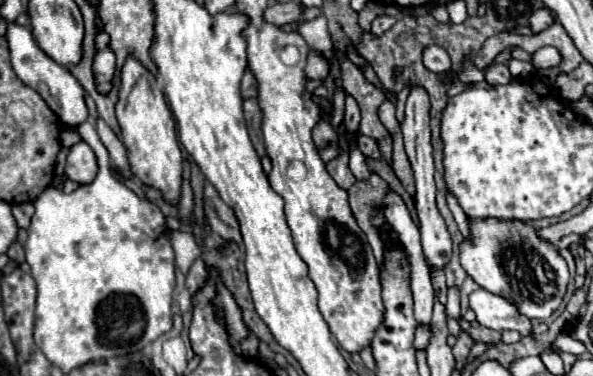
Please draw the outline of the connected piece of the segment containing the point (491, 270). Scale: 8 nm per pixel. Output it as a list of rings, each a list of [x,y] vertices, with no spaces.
[[[468,217],[468,229],[470,239],[460,243],[460,263],[482,289],[508,299],[528,319],[548,319],[560,307],[570,273],[554,243],[544,243],[532,225],[518,219]]]

